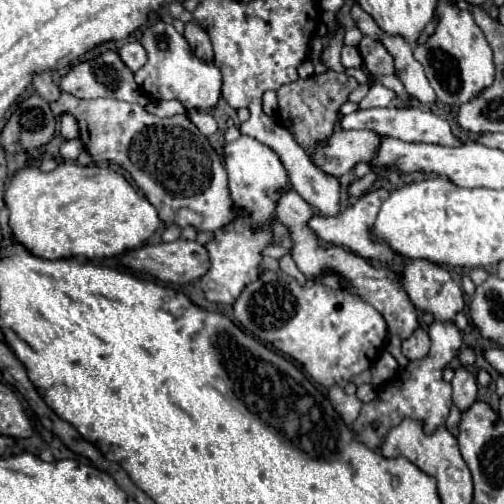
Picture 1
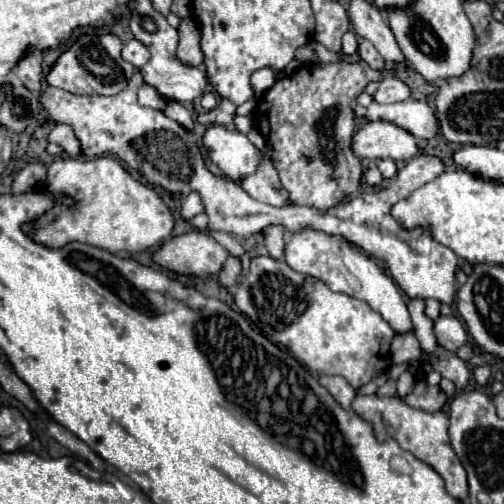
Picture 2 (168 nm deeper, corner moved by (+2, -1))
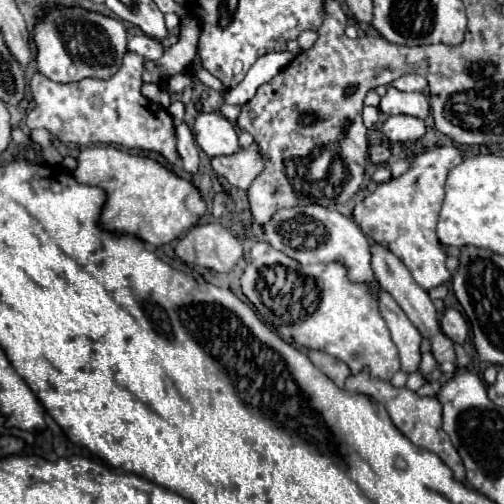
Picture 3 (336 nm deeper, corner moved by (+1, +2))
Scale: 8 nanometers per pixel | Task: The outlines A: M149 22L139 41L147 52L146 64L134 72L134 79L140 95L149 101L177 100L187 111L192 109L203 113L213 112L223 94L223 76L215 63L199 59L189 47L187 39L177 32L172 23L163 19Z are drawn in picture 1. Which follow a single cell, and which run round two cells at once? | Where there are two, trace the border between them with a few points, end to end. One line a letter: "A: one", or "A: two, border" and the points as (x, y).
A: one

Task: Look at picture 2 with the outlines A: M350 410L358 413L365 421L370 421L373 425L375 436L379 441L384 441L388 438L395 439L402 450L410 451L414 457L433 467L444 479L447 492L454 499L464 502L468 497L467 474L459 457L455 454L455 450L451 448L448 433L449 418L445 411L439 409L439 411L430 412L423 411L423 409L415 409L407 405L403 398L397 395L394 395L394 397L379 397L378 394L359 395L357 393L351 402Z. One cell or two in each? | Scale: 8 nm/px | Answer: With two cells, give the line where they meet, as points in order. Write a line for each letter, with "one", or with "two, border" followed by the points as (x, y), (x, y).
A: one

